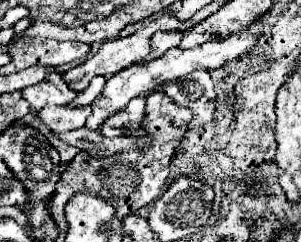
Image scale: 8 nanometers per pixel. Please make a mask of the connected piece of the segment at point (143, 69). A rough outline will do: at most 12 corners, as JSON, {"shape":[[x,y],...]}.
{"shape":[[261,21],[195,49],[171,49],[113,75],[91,103],[85,127],[119,111],[163,81],[219,69],[247,53]]}

